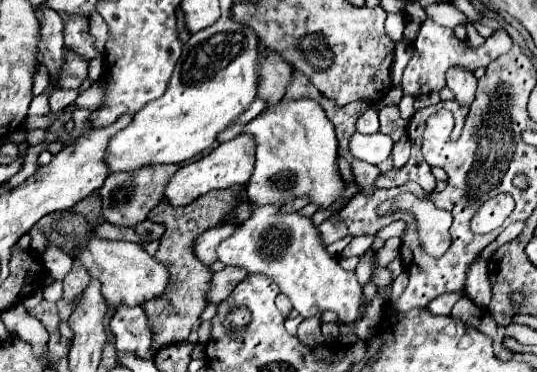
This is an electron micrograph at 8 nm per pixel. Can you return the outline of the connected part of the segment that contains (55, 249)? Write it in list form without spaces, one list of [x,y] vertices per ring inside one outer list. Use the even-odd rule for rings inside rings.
[[[48,244],[44,254],[42,254],[42,264],[44,268],[48,270],[48,274],[56,280],[64,280],[64,276],[70,272],[70,266],[72,266],[72,258],[62,252],[60,246],[56,244]]]

